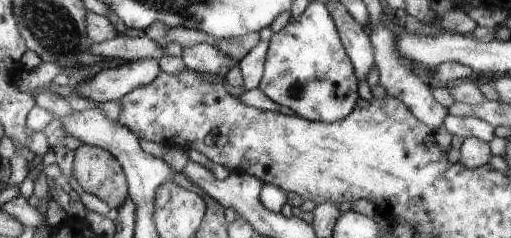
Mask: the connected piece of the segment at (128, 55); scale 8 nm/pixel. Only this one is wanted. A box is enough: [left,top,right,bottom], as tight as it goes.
[91,35,182,62]

